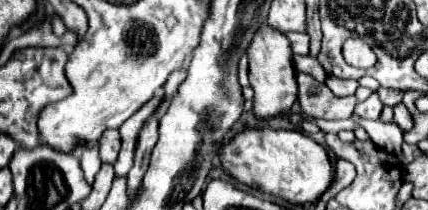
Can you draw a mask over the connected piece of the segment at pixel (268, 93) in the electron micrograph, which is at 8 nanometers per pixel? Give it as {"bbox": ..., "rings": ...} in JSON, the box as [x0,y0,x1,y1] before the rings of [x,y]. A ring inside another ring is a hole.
{"bbox":[247,25,297,119],"rings":[[[267,25],[259,27],[259,31],[255,31],[255,39],[251,39],[251,47],[247,47],[247,57],[249,57],[249,83],[255,91],[253,105],[255,115],[263,119],[289,111],[293,101],[297,99],[297,81],[291,59],[293,57],[291,45],[287,43],[285,33],[279,33],[279,29]]]}

